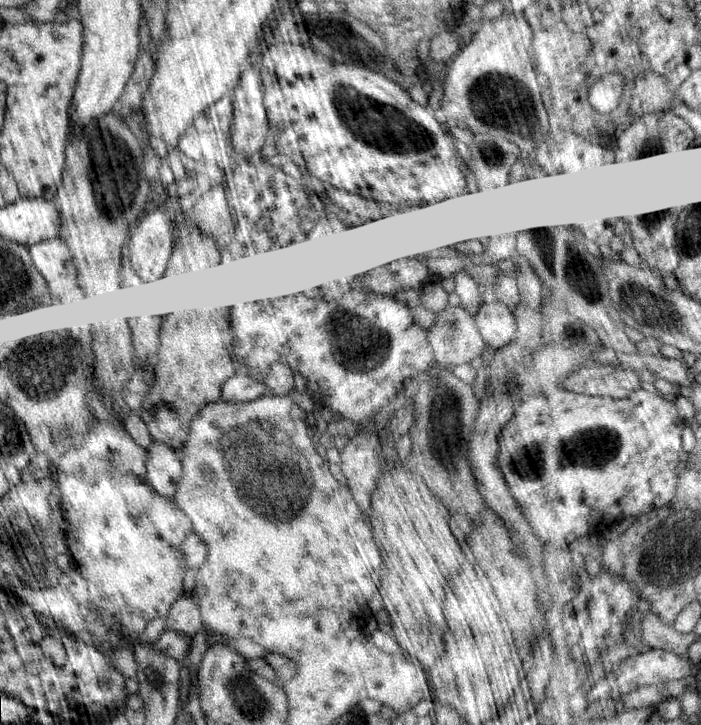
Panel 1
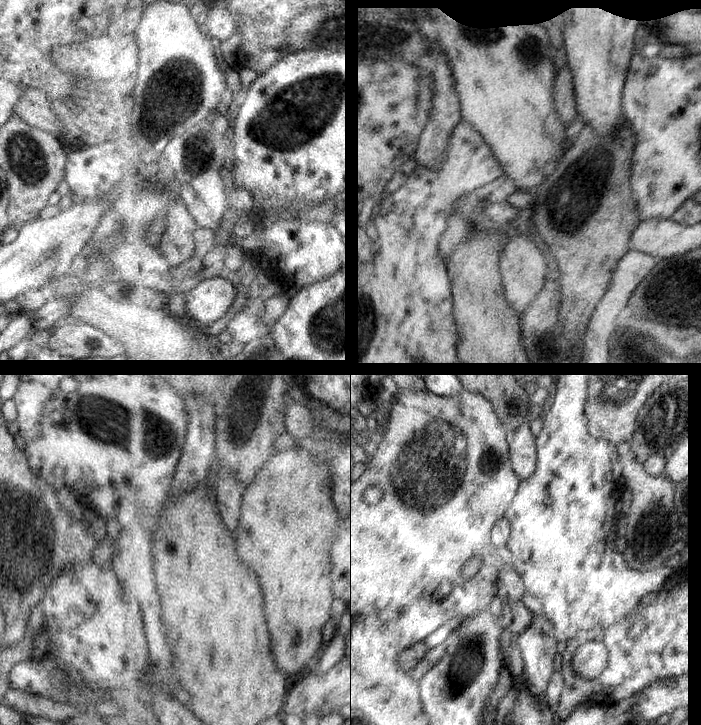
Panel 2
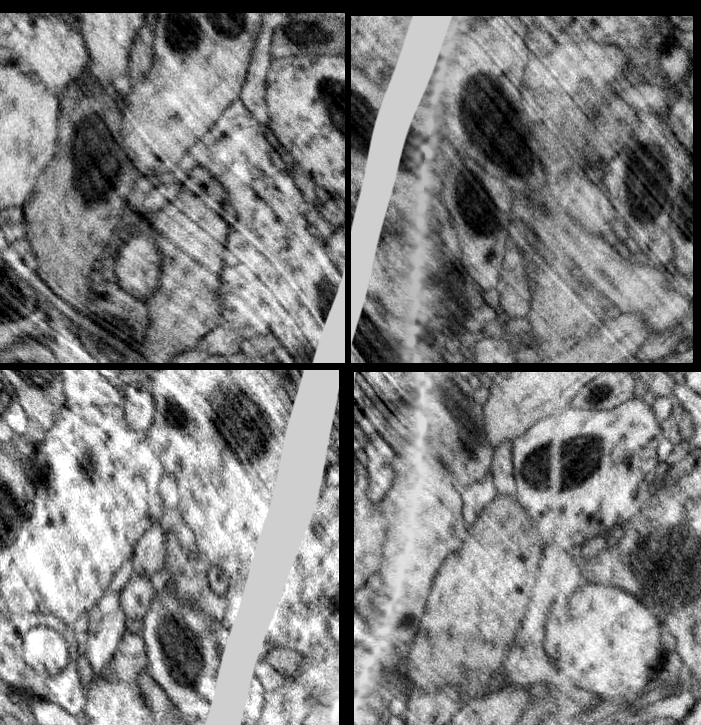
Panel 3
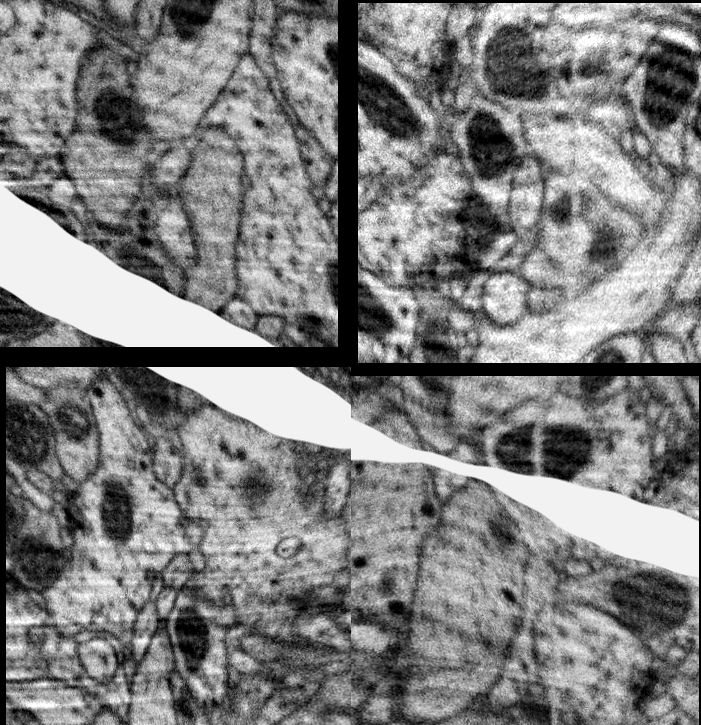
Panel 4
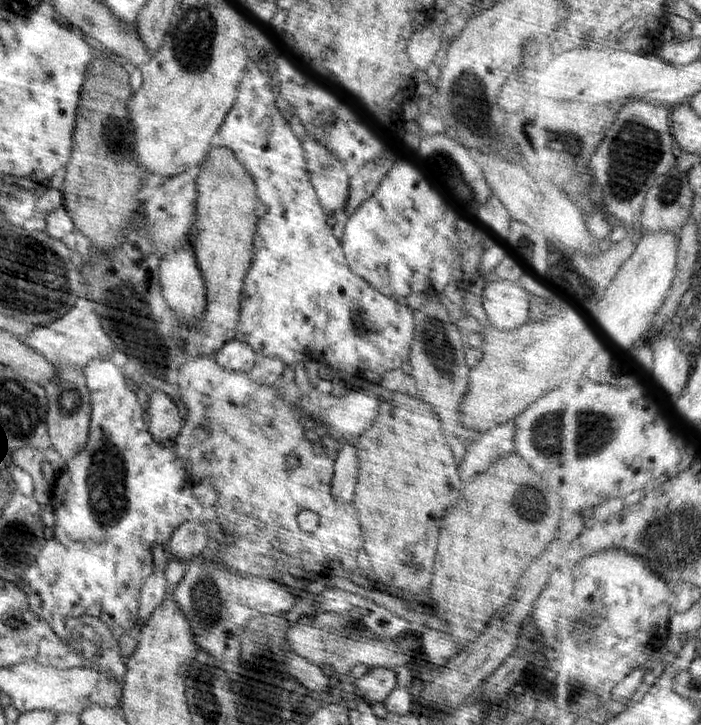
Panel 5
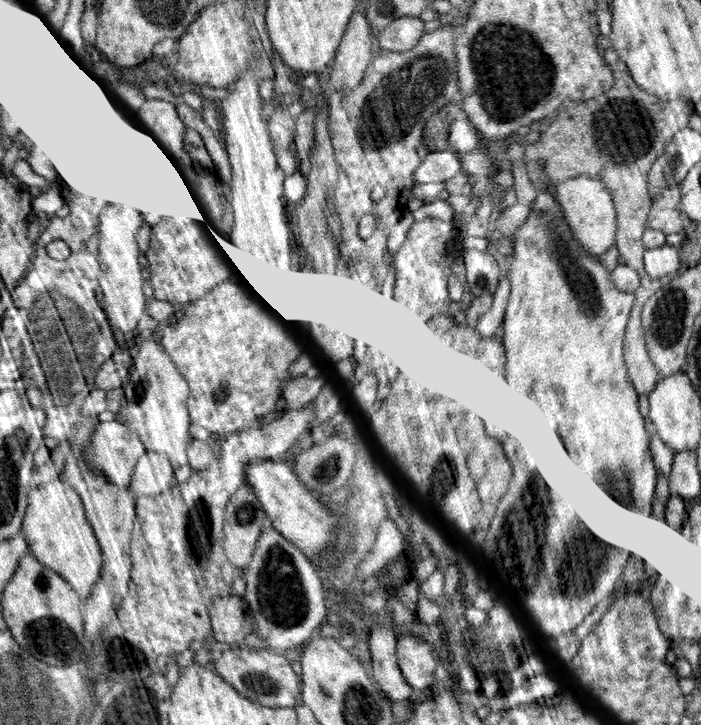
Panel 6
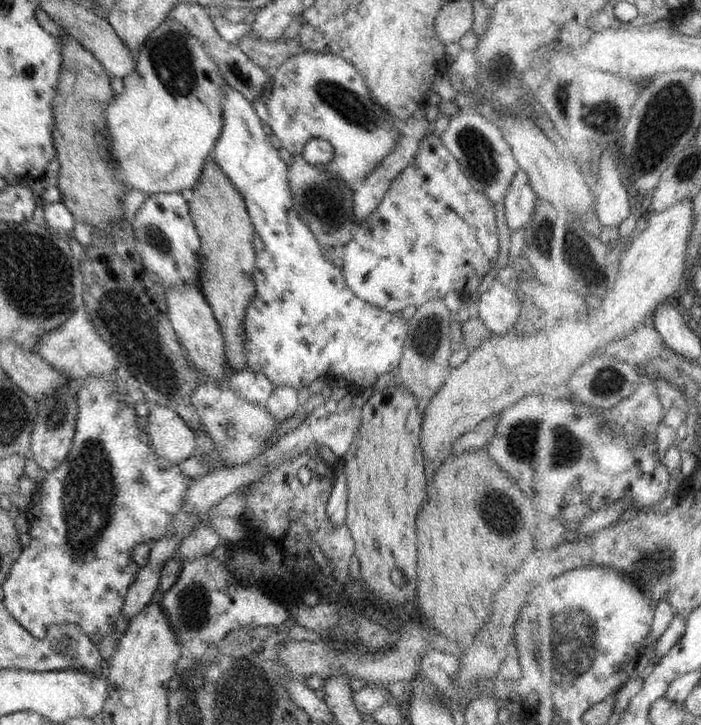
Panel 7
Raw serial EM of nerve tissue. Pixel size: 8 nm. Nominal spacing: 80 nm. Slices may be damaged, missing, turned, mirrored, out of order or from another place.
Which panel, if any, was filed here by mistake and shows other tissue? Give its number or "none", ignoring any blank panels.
6

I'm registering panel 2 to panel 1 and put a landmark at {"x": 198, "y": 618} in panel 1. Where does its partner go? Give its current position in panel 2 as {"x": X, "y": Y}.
{"x": 499, "y": 600}

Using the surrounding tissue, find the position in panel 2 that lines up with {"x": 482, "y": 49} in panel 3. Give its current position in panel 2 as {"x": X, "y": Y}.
{"x": 176, "y": 26}

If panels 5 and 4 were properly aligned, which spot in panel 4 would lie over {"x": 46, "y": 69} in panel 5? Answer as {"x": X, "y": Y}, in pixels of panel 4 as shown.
{"x": 41, "y": 47}

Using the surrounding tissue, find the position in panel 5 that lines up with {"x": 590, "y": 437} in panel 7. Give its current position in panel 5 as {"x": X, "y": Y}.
{"x": 608, "y": 418}

